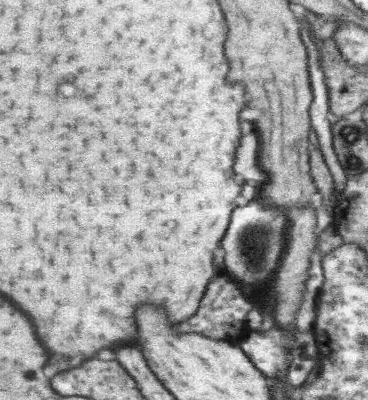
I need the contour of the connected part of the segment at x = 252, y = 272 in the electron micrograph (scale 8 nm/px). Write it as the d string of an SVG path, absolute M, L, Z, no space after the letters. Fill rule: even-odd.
M259 198L250 201L244 207L236 208L232 216L232 228L228 228L228 236L224 238L228 272L234 278L248 284L266 281L268 276L272 276L272 272L278 272L282 256L288 246L288 225L290 225L288 213L264 205Z

